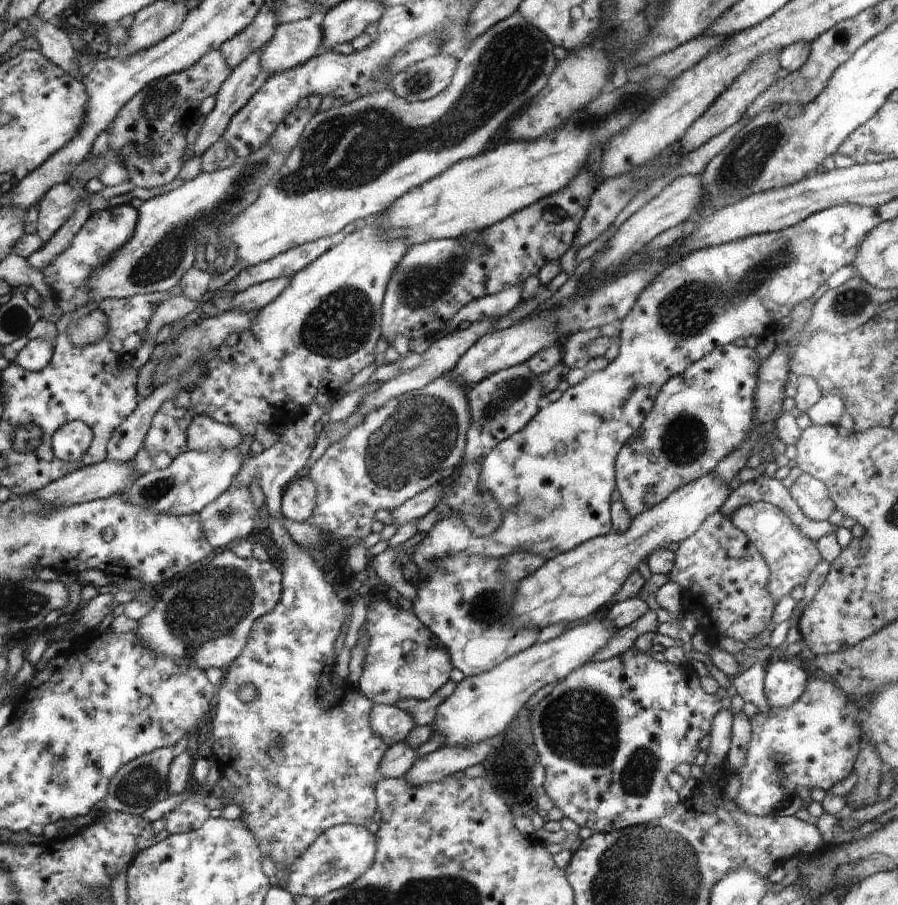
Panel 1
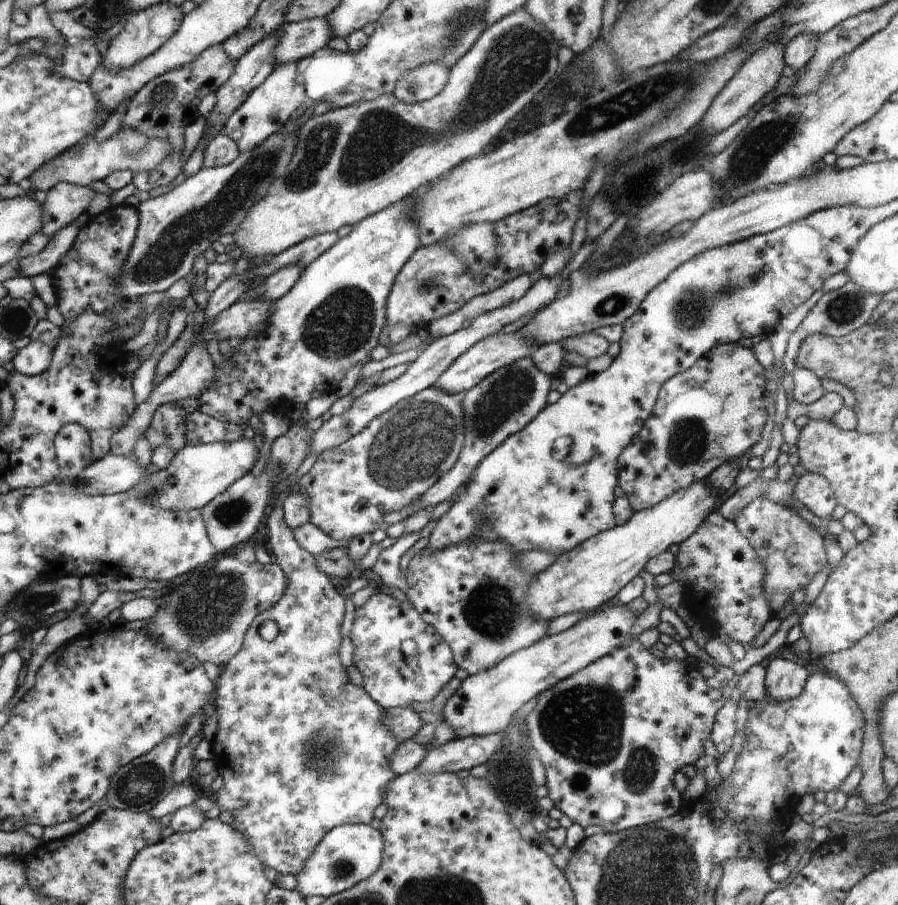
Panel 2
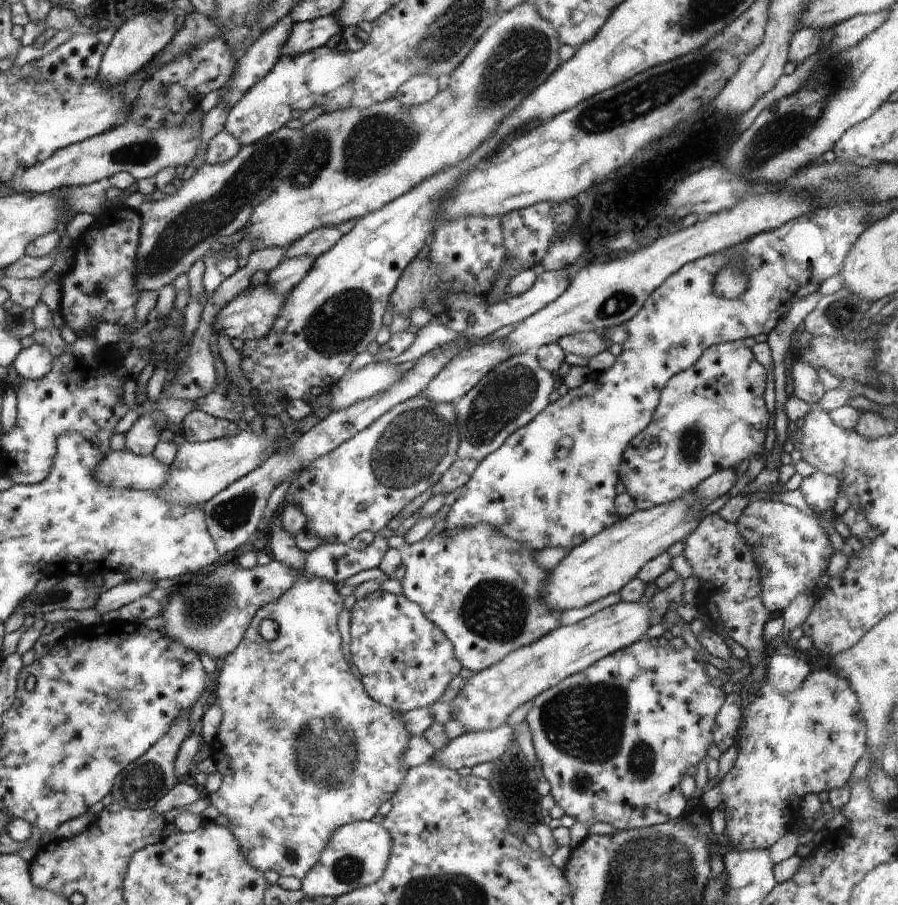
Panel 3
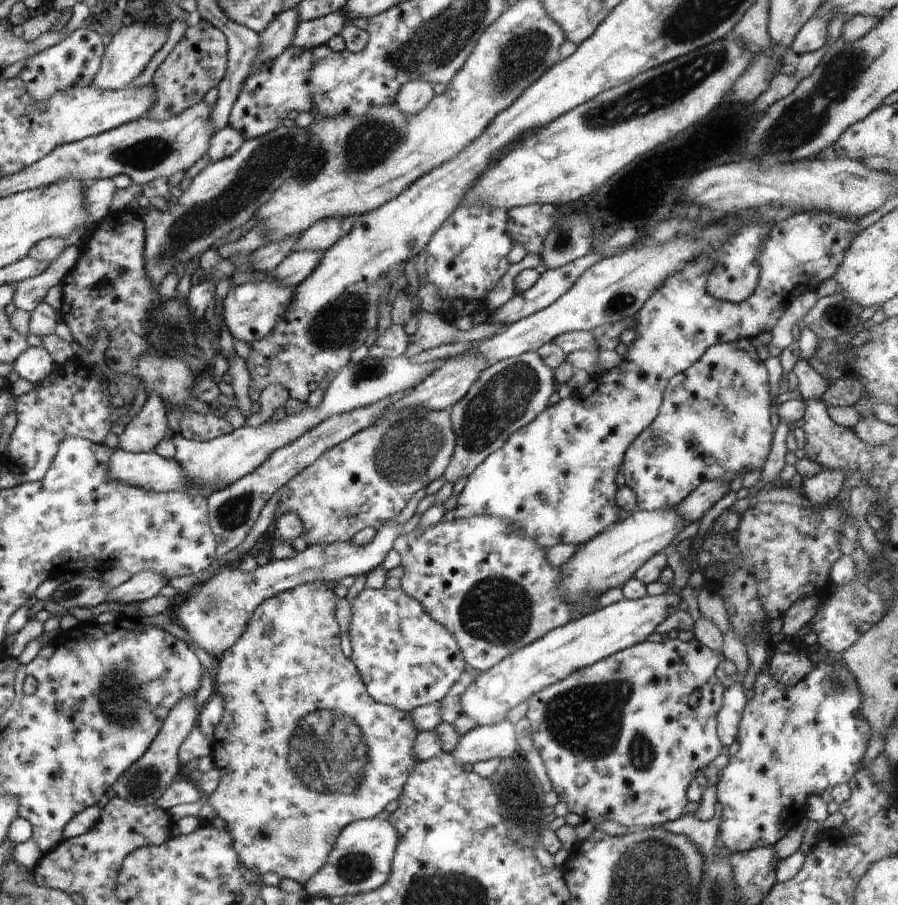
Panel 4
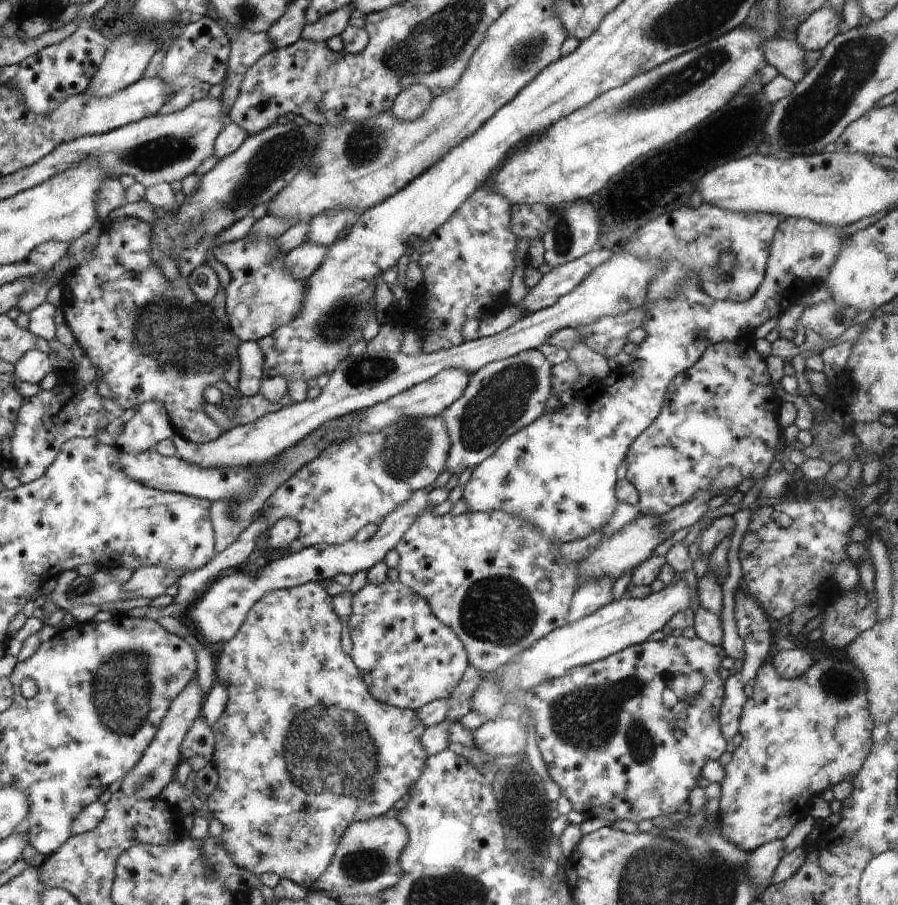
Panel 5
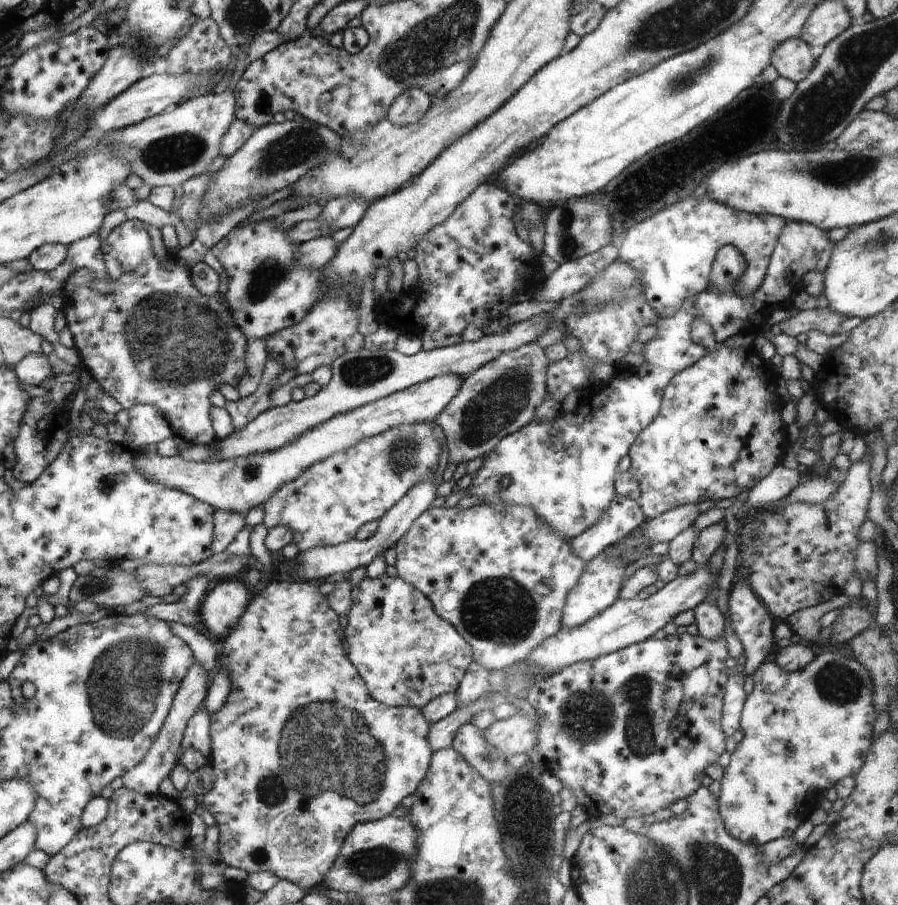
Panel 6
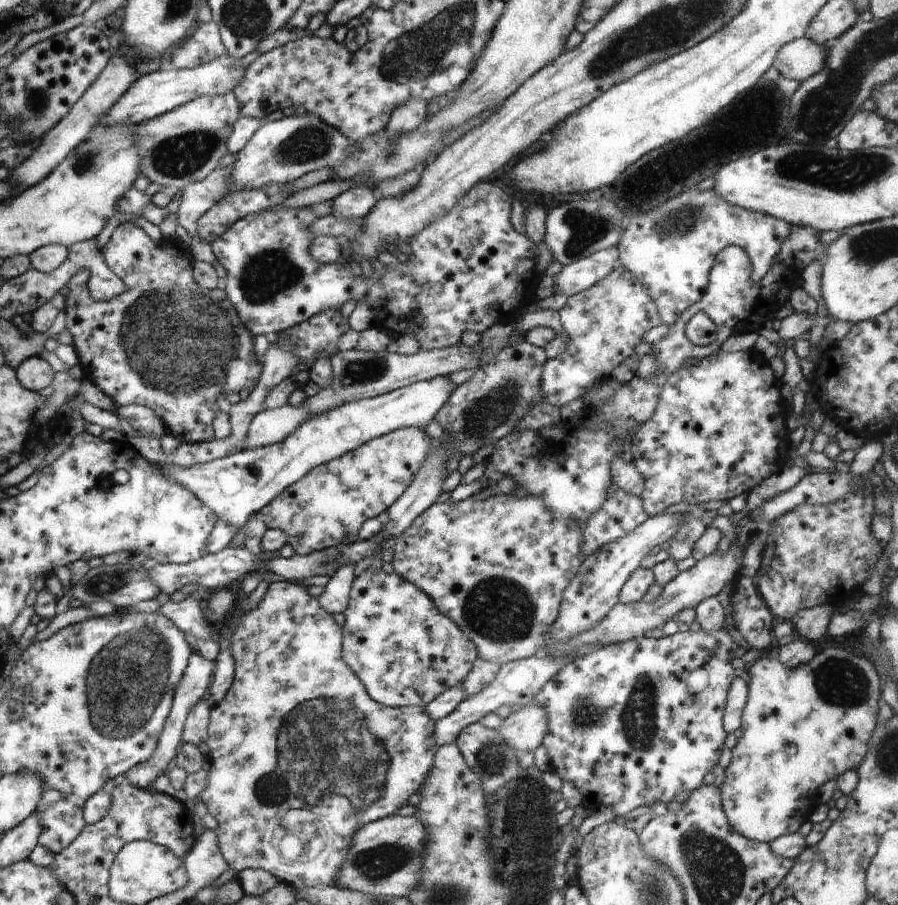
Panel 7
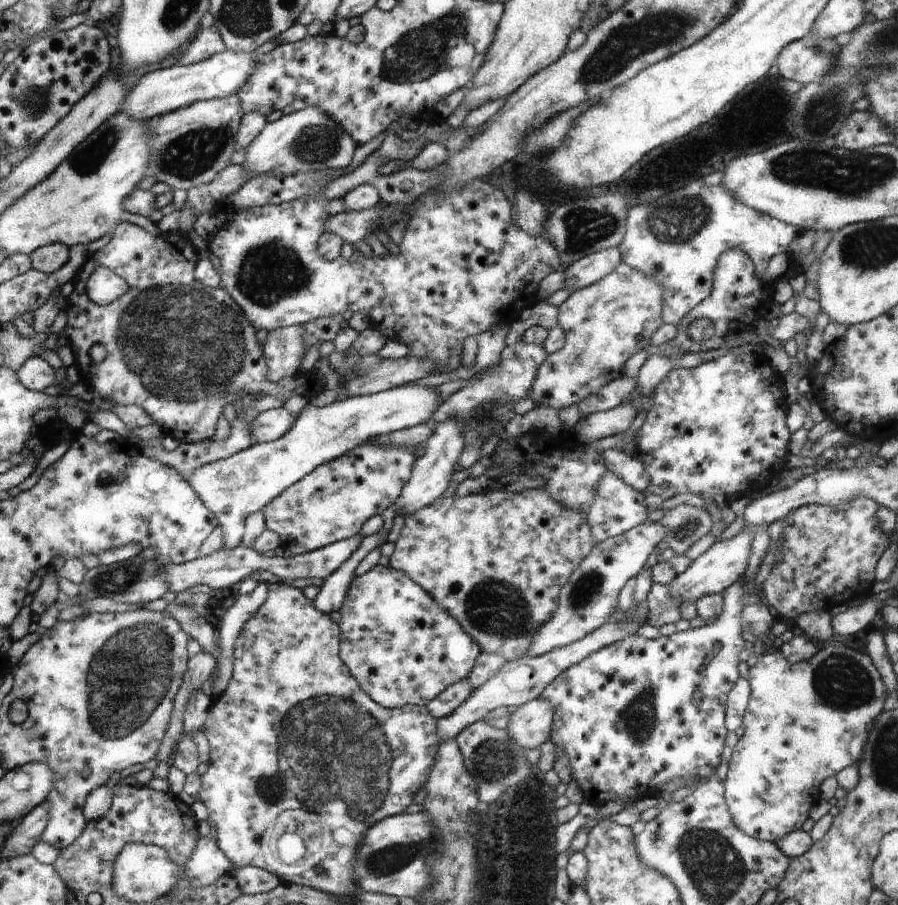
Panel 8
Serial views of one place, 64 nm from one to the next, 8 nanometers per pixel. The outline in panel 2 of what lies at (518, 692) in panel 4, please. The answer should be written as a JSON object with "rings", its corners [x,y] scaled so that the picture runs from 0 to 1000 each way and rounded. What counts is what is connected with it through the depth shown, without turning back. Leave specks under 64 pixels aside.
{"rings":[[[695,669],[675,670],[627,698],[607,703],[592,714],[572,720],[550,738],[521,746],[496,778],[494,798],[506,804],[508,815],[561,810],[571,804],[572,789],[588,773],[688,716],[702,703],[708,683]]]}

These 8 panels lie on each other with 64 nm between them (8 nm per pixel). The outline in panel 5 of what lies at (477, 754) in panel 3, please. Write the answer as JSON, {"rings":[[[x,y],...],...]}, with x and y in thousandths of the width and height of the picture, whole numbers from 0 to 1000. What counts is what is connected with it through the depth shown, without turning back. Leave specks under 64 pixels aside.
{"rings":[[[555,792],[526,808],[528,824],[541,835],[585,834],[587,803],[576,794]]]}

